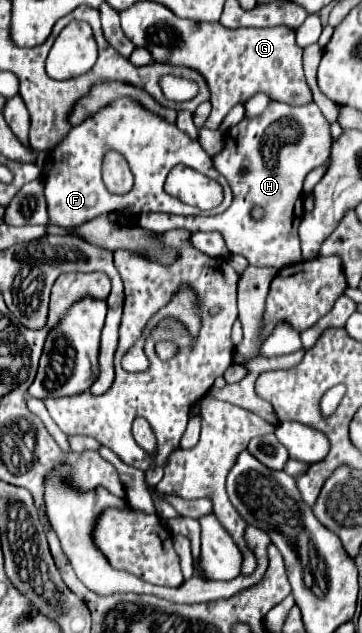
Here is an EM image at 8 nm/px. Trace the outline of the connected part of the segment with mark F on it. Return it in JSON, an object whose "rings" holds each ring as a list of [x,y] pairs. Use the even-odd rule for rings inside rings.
{"rings":[[[119,98],[111,102],[109,106],[101,108],[81,124],[73,126],[65,138],[49,152],[49,162],[53,162],[53,170],[49,174],[43,172],[43,196],[47,200],[47,212],[49,212],[49,224],[71,228],[81,226],[101,214],[111,212],[123,212],[127,210],[131,214],[131,220],[137,218],[141,212],[167,212],[167,214],[221,214],[231,204],[231,188],[225,182],[217,170],[213,170],[211,156],[205,154],[201,144],[193,138],[189,138],[187,132],[181,132],[175,124],[169,124],[165,118],[149,112],[139,102],[131,98]],[[107,152],[121,152],[125,160],[129,162],[129,168],[135,176],[135,188],[129,194],[115,196],[107,192],[103,180],[101,180],[101,160]],[[177,164],[187,164],[193,170],[217,180],[223,186],[225,198],[223,202],[209,210],[201,212],[199,208],[187,206],[181,200],[169,196],[163,190],[165,178],[169,170]]]}

